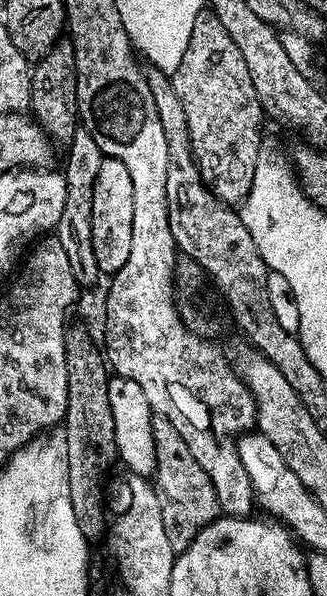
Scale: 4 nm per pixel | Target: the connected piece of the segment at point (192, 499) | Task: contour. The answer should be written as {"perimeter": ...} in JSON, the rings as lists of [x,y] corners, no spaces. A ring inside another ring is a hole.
{"perimeter":[[[155,416],[154,422],[150,424],[150,440],[154,442],[156,451],[152,484],[160,499],[160,515],[164,518],[164,532],[168,534],[168,543],[172,551],[175,555],[180,555],[194,541],[198,530],[203,529],[205,525],[213,525],[218,520],[220,510],[216,499],[216,487],[212,487],[212,479],[208,479],[204,467],[196,463],[196,455],[188,451],[188,443],[167,417]]]}

